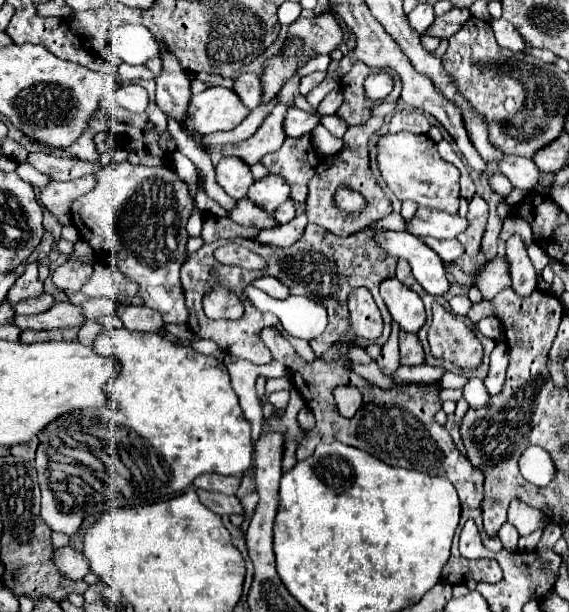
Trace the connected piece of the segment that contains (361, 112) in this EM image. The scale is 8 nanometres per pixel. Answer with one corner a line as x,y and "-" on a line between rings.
357,61
350,72
340,80
340,88
344,92
344,102
338,110
338,116
342,116
350,126
360,126
370,118
372,106
380,102
374,102
364,97
364,80
374,69
363,62

